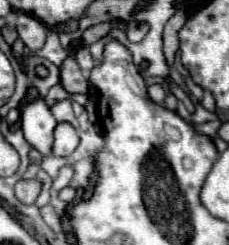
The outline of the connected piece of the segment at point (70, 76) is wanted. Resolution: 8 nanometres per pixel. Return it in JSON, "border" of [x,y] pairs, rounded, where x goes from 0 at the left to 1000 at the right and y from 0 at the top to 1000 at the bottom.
{"border":[[[301,224],[275,265],[266,265],[266,347],[284,355],[293,380],[362,380],[362,388],[397,388],[389,380],[389,331],[362,306],[362,290],[336,265],[328,224]]]}

